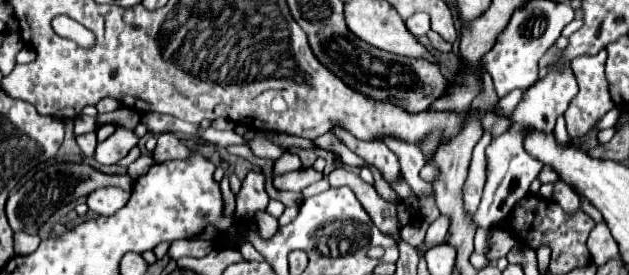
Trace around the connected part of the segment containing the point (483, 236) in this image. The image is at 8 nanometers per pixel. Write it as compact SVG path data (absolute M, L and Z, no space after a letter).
M477 228L477 234L475 234L475 252L477 254L487 254L489 252L489 236L495 228Z

